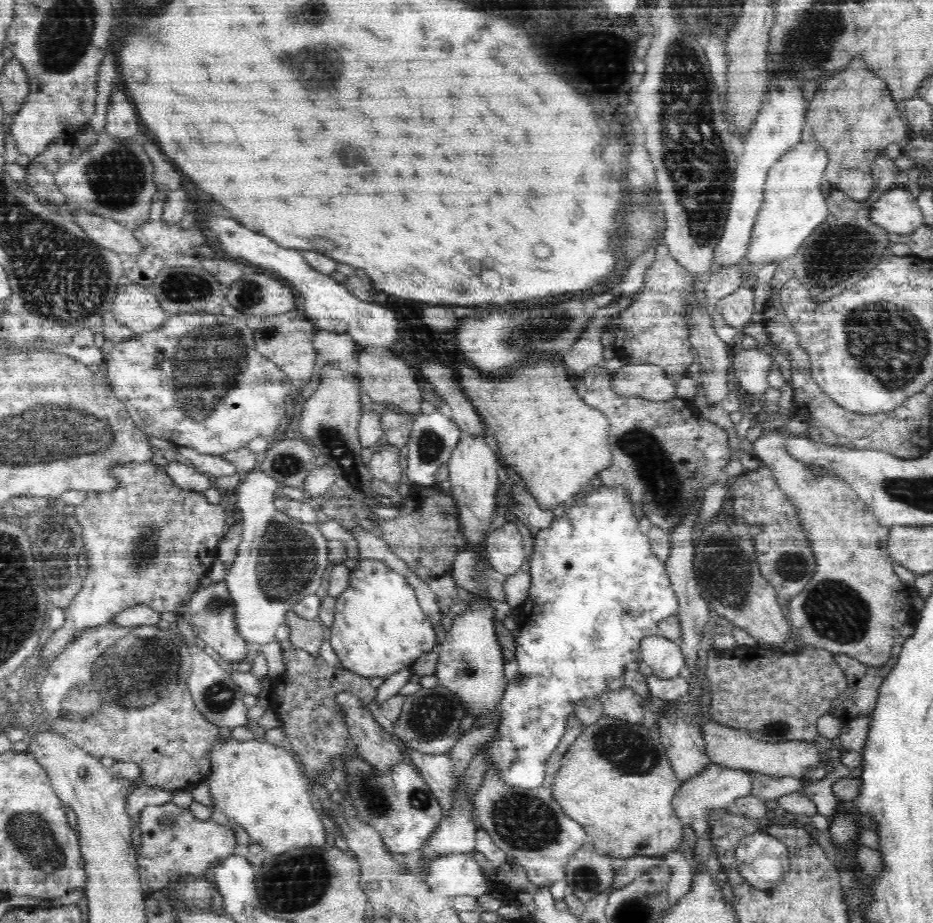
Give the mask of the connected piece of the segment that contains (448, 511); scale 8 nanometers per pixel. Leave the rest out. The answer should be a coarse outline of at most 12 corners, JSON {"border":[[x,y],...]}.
{"border":[[442,485],[411,489],[394,520],[367,530],[424,582],[464,548]]}

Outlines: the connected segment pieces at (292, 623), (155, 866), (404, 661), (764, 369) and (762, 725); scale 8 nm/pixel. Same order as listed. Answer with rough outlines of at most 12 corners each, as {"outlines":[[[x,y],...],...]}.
{"outlines":[[[290,608],[284,624],[293,646],[314,657],[325,637],[317,619],[304,620]],[[172,801],[140,812],[144,894],[203,875],[236,837]],[[358,558],[328,634],[339,664],[388,678],[436,649],[415,591]],[[741,349],[731,359],[735,380],[750,394],[770,388],[772,355]],[[832,652],[710,654],[709,716],[815,742],[848,688]]]}

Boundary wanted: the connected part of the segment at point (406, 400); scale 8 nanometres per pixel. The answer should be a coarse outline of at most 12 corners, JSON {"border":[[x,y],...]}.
{"border":[[362,350],[357,378],[376,403],[424,409],[418,377],[399,355]]}

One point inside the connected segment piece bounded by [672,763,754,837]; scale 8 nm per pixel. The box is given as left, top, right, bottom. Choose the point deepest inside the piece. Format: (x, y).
(717, 786)

